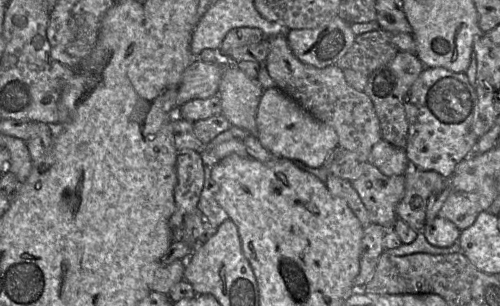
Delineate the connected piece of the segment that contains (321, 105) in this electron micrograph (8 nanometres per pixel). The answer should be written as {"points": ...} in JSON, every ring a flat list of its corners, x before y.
{"points":[[283,35,266,38,269,44,269,53,266,59,266,68,269,76,281,91,296,101,303,109,317,120,331,126,337,136,338,145,356,155,359,162,368,161,369,154,374,144,381,140,380,123,369,96,364,91,351,87,345,80,343,70,336,64,317,68,301,62,292,52]]}

